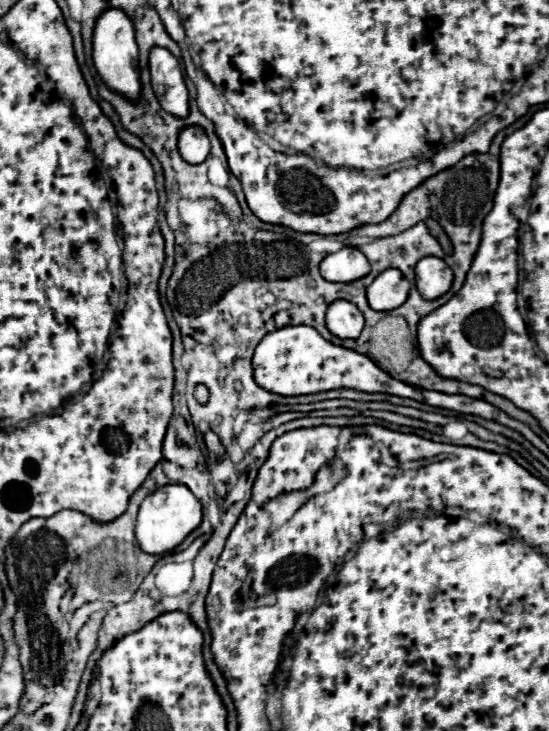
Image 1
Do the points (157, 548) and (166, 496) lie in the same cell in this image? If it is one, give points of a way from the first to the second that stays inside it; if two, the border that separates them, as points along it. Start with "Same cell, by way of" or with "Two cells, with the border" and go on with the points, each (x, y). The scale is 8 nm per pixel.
Same cell, by way of (168, 520)

